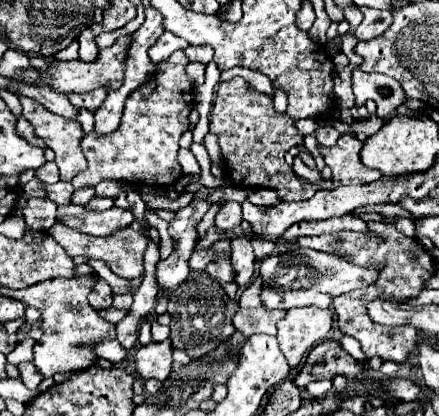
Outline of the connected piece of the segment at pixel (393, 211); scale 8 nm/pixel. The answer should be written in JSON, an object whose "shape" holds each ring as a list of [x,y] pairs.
{"shape":[[[383,203],[383,205],[365,205],[365,207],[359,207],[357,211],[353,211],[355,217],[359,215],[365,215],[365,213],[383,213],[385,217],[405,217],[416,220],[410,213],[407,213],[403,207],[397,207],[397,205],[391,205],[391,203]]]}

